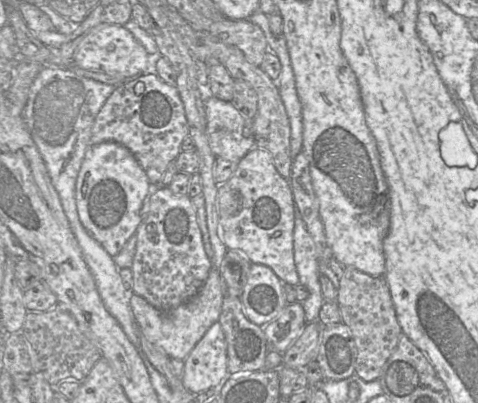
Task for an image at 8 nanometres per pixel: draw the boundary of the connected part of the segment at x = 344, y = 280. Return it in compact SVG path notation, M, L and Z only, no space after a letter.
M344 267L337 288L336 302L342 322L350 328L357 347L355 374L364 381L378 379L402 333L384 276L371 276L356 268Z

